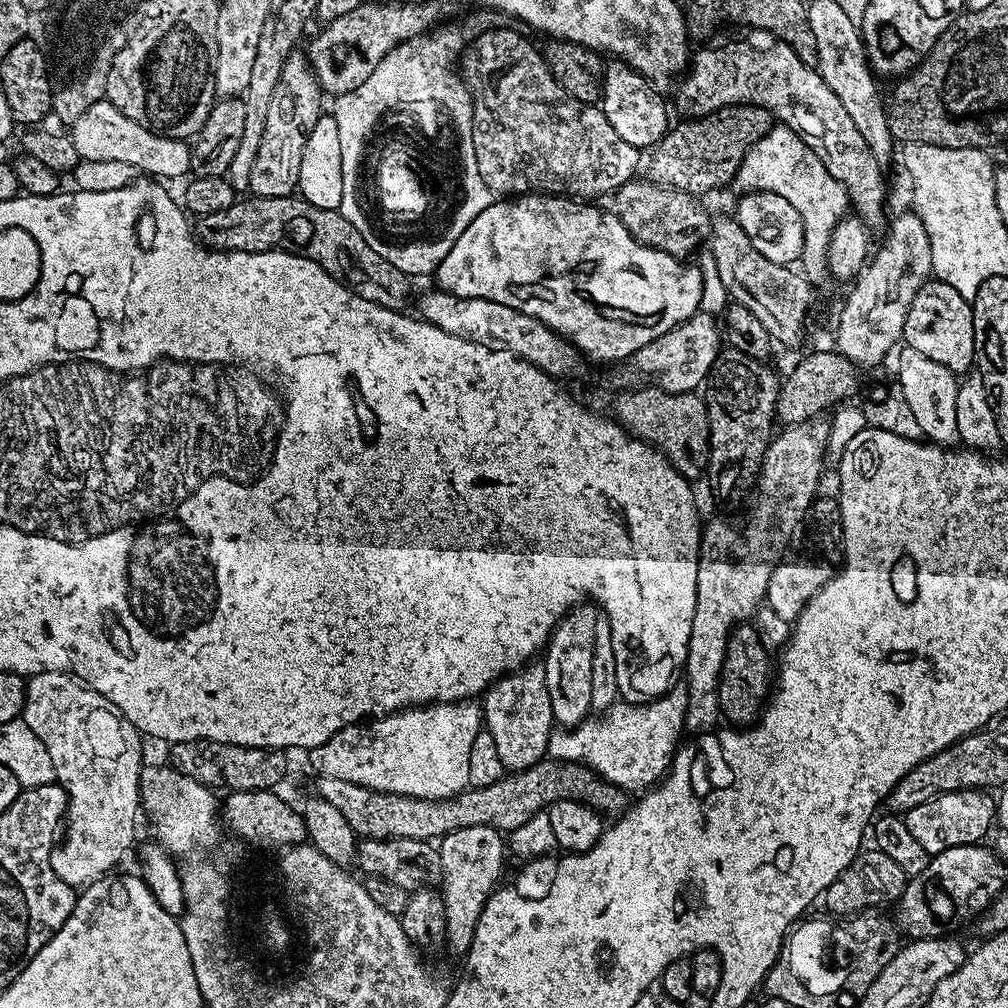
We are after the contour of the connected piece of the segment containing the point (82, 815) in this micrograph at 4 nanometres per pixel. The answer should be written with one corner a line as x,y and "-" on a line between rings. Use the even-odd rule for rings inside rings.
43,672
42,674
31,677
31,679
27,681
24,690
22,719
26,726
30,726
30,730
34,730
34,734
38,734
38,742
42,742
42,746
46,746
46,754
50,754
50,762
54,762
56,780
62,785
68,795
68,811
66,813
68,837
66,837
65,840
63,837
63,839
53,847
50,866
54,870
54,874
58,874
58,878
62,878
62,882
66,882
70,887
77,890
83,889
85,886
93,884
96,880
109,875
109,873
115,869
112,867
127,854
128,847
131,846
132,839
136,836
136,816
138,820
142,812
140,806
140,770
142,767
142,759
140,760
141,733
137,732
133,724
124,719
124,717
113,708
111,702
106,698
102,698
102,694
98,694
95,688
81,684
75,676
66,672

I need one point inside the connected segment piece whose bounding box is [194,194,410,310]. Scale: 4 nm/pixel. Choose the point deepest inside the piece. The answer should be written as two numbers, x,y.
289,224

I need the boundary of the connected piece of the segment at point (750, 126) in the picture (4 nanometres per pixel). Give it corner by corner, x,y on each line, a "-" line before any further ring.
727,105
710,115
693,117
669,129
651,153
647,179
665,190
712,192
735,177
747,149
774,125
772,113
756,105

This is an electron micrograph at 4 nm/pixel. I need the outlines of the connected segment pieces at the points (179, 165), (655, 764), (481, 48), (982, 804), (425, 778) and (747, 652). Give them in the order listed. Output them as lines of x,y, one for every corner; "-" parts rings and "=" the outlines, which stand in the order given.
111,99
108,100
94,101
72,124
72,145
74,150
78,150
80,160
130,162
130,166
137,168
141,174
165,181
175,176
189,175
192,149
185,141
160,136
157,132
138,126
138,122
126,118
126,114
122,114
122,110
118,110
=
673,683
663,696
646,704
617,702
604,712
589,715
575,728
553,731
548,739
547,755
553,760
584,764
601,780
635,793
635,788
647,790
671,769
672,758
685,731
684,718
688,705
688,689
683,683
=
511,26
481,31
474,41
475,47
480,56
500,56
500,68
495,68
492,64
488,64
484,68
484,64
480,60
470,61
465,66
464,72
462,68
463,79
467,83
468,91
472,94
472,141
474,142
474,158
478,162
478,174
482,174
482,182
486,182
486,186
497,197
512,198
517,194
551,194
592,202
595,201
595,196
605,195
604,197
607,197
637,175
636,167
640,164
641,153
634,146
630,146
630,142
618,138
614,126
610,126
610,122
606,122
606,114
600,111
596,104
583,104
578,98
566,94
566,90
562,90
562,86
558,86
558,82
550,74
548,64
545,63
539,47
535,48
526,37
519,36
=
965,790
962,792
947,792
941,796
922,802
922,806
914,806
914,810
903,813
903,820
922,850
930,854
950,850
954,846
979,844
984,835
997,823
996,800
984,790
=
458,700
455,704
430,704
423,710
405,708
402,712
393,712
391,714
381,715
379,718
372,718
367,721
366,726
363,723
350,724
338,734
329,736
322,746
311,749
312,764
315,770
321,776
330,778
346,778
346,782
358,782
358,786
372,788
376,792
393,792
403,796
413,796
414,798
426,798
427,800
445,800
451,796
456,796
469,787
468,779
470,778
470,745
474,743
474,738
482,730
482,708
479,703
472,700
=
741,622
728,634
728,645
726,646
726,654
722,662
722,670
720,671
720,684
716,687
716,693
720,699
720,710
723,719
732,726
748,726
759,717
762,709
765,707
766,701
770,696
770,681
774,676
774,664
768,661
770,656
769,649
762,646
762,642
758,639
758,630
752,628
751,623

